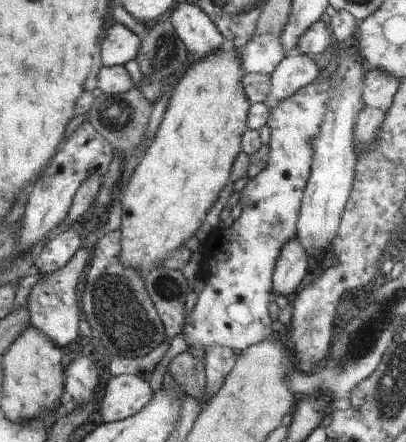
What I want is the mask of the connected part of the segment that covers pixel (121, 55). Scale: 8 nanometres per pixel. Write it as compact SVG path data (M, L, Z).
M117 22L107 25L108 36L102 41L101 61L106 66L124 65L135 59L140 49L141 39Z

